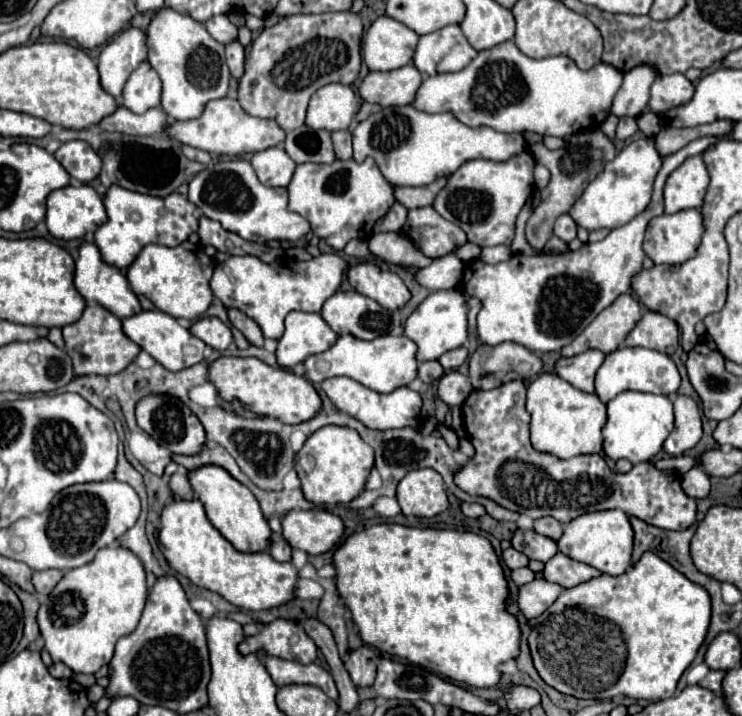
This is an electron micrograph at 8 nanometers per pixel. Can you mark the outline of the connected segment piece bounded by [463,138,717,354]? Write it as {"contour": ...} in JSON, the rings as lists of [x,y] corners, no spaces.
{"contour":[[[699,138],[687,144],[681,152],[663,158],[663,166],[653,184],[653,196],[649,206],[631,222],[613,228],[601,242],[587,242],[577,252],[565,254],[513,254],[499,264],[485,264],[471,260],[463,270],[463,290],[469,296],[481,300],[477,314],[477,336],[483,344],[495,346],[501,342],[515,342],[535,354],[555,352],[571,344],[585,326],[607,308],[619,294],[631,290],[631,278],[643,264],[643,236],[651,218],[663,214],[663,184],[667,176],[689,156],[703,154],[717,138]]]}

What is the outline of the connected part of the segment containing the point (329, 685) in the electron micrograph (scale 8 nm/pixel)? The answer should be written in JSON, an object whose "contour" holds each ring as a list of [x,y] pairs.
{"contour":[[[261,656],[263,664],[269,672],[269,676],[273,678],[273,682],[281,688],[288,684],[311,684],[321,688],[331,700],[337,700],[337,686],[331,678],[331,674],[317,666],[317,664],[299,664],[299,662],[289,662],[289,660],[281,660],[281,658],[273,658],[273,656]]]}

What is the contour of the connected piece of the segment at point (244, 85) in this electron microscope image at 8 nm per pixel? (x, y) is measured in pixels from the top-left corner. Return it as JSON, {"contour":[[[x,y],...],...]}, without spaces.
{"contour":[[[353,12],[297,14],[263,28],[249,50],[247,70],[239,82],[239,104],[249,116],[275,120],[285,132],[305,122],[311,94],[331,82],[353,84],[361,68],[363,22]]]}

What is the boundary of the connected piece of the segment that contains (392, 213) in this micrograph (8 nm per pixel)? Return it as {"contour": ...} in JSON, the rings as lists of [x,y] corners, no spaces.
{"contour":[[[395,202],[389,208],[389,212],[381,220],[377,220],[373,232],[375,234],[379,234],[379,232],[399,232],[401,226],[405,224],[405,218],[407,218],[407,208],[401,206],[399,202]]]}

